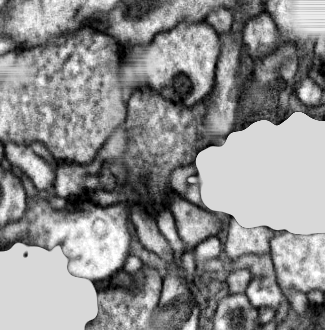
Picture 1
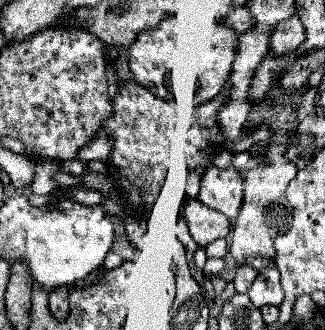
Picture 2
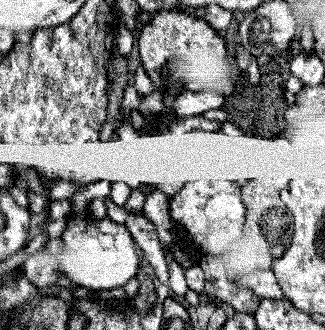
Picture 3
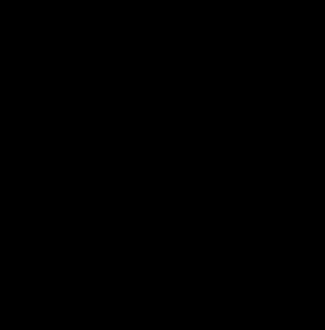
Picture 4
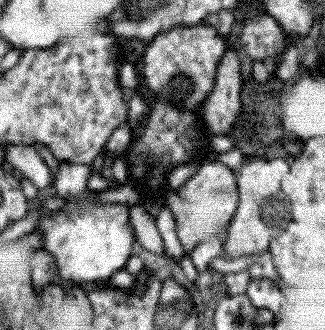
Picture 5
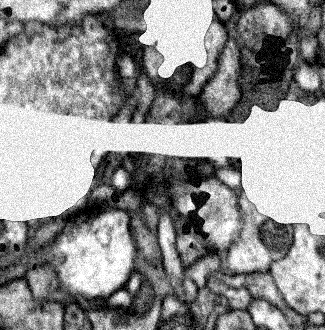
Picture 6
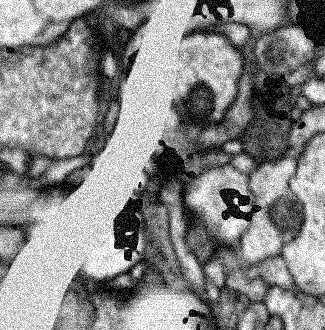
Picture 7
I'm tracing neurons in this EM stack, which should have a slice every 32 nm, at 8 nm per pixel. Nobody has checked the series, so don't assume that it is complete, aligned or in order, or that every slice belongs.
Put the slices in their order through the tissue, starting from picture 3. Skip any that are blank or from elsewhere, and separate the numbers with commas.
3, 7, 6, 5, 1, 2

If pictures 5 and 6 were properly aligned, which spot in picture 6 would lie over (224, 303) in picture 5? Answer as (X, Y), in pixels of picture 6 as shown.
(224, 316)

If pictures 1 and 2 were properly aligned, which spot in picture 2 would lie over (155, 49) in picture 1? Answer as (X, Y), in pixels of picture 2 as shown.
(139, 47)

